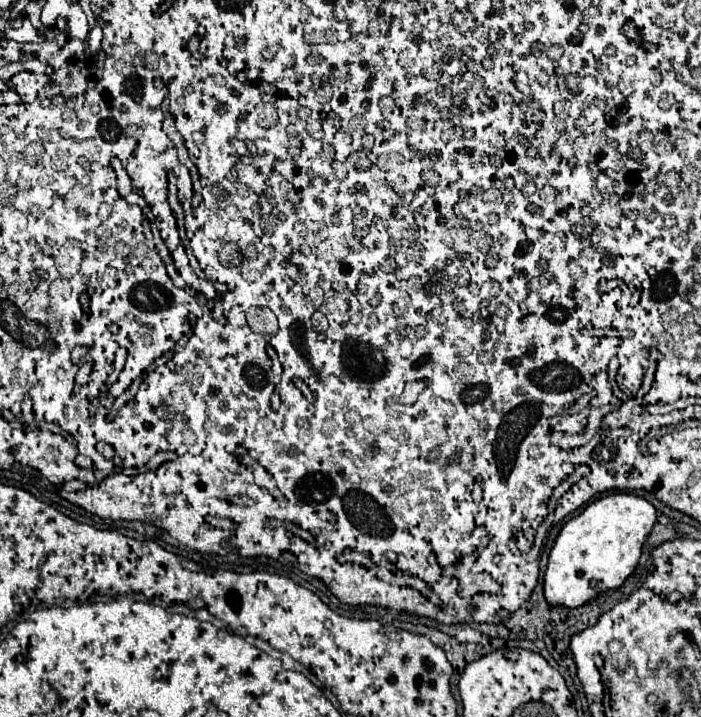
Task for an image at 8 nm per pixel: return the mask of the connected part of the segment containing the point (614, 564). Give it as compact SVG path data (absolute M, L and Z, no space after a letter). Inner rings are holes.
M609 494L591 502L579 516L571 518L559 532L545 570L545 598L551 606L583 606L599 592L619 588L637 568L643 544L657 520L651 502L635 494ZM595 580L595 588L591 588Z

